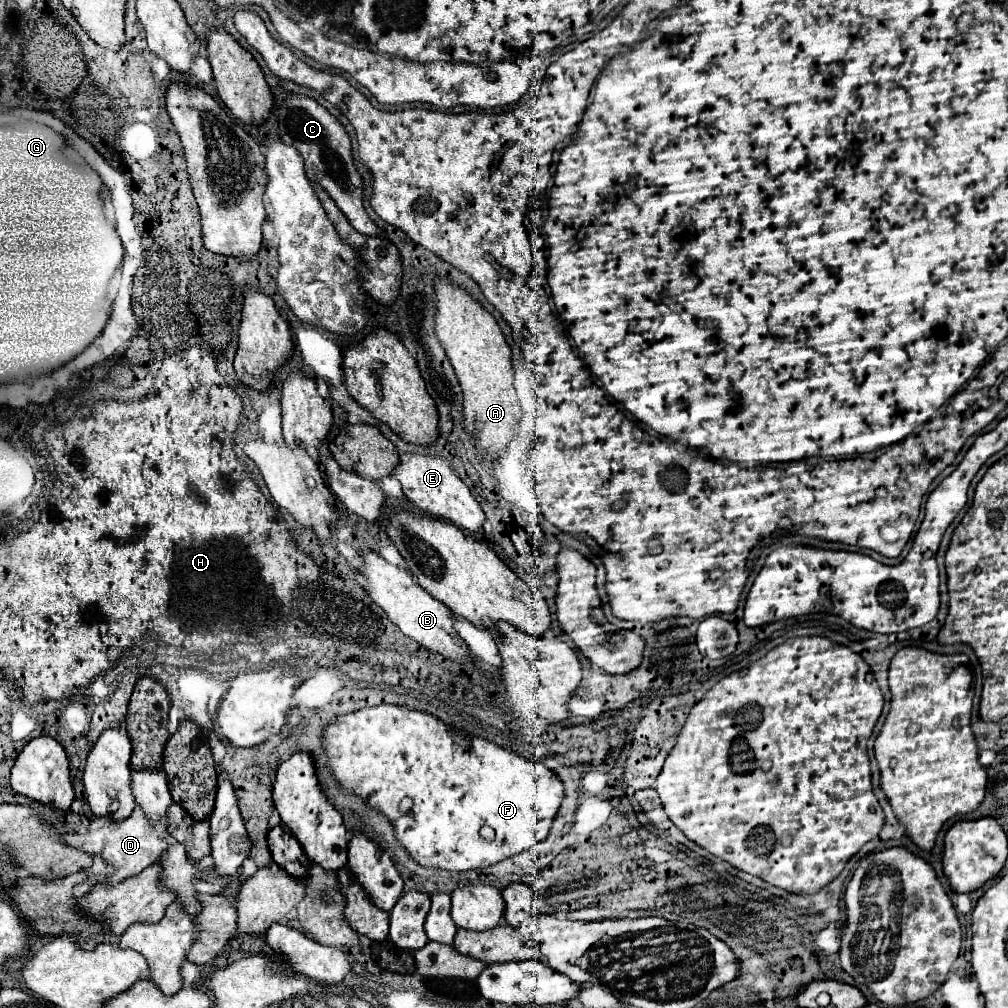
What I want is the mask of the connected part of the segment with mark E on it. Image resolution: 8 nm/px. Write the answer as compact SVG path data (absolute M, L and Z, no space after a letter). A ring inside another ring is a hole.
M407 454L405 460L401 460L397 464L397 468L393 470L393 476L401 482L403 494L423 512L443 518L447 522L453 522L455 526L459 526L467 532L481 530L485 514L483 514L479 502L473 498L471 490L455 474L453 466L447 458L425 456L425 454Z

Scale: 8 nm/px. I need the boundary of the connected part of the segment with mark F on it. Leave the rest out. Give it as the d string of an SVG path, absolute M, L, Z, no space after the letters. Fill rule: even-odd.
M381 704L339 716L325 728L323 744L329 756L329 768L339 784L357 796L369 798L371 806L393 822L397 838L411 858L431 868L457 872L487 868L535 846L547 838L565 796L561 778L543 764L527 764L527 758L513 750L485 738L465 736L437 716L415 708ZM407 798L413 804L403 810L401 802ZM483 824L495 830L495 840L481 838L479 828Z

